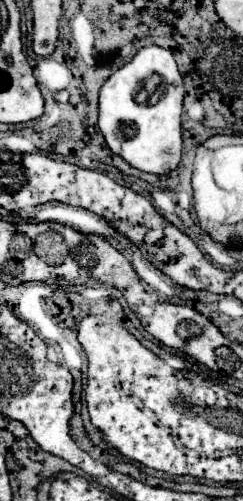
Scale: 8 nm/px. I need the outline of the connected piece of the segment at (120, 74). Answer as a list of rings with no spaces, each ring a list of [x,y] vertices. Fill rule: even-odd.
[[[162,46],[140,48],[100,90],[98,128],[108,148],[142,172],[168,174],[176,170],[182,152],[182,98],[184,80],[172,52]]]

